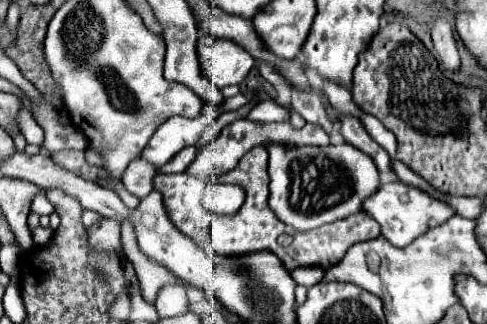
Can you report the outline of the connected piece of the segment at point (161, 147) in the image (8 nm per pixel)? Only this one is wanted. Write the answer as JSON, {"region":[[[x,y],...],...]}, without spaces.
{"region":[[[238,93],[236,97],[230,97],[228,101],[224,101],[224,105],[206,105],[202,115],[196,119],[188,119],[188,117],[170,117],[168,121],[164,121],[156,133],[150,137],[148,145],[142,151],[142,157],[148,159],[156,169],[160,165],[164,165],[166,161],[170,161],[180,149],[194,145],[198,135],[218,119],[220,113],[226,111],[236,111],[244,105],[248,105],[248,97]]]}

